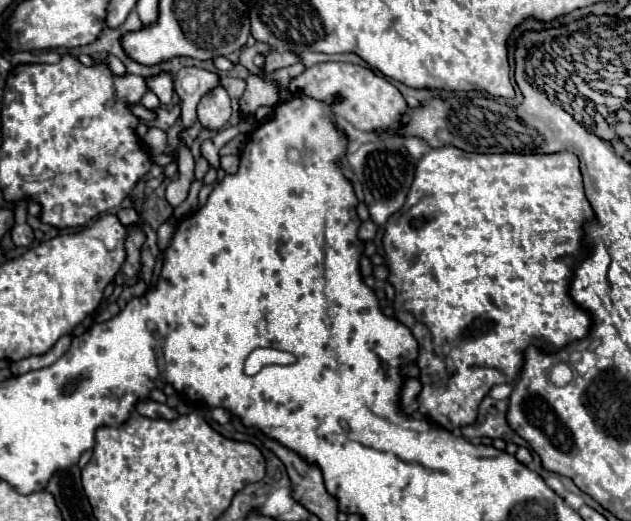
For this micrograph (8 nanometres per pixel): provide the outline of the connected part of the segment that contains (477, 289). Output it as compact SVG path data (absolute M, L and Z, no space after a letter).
M439 147L431 149L415 169L415 179L409 191L409 197L403 205L403 209L393 215L385 225L385 237L383 247L387 253L387 265L389 265L389 281L395 287L395 317L399 323L403 323L413 337L419 343L419 359L417 365L421 369L421 383L423 391L417 397L419 411L427 413L431 421L439 423L445 429L455 429L463 425L471 425L477 419L477 409L481 399L489 393L493 385L509 383L515 385L521 369L523 369L523 351L529 345L535 345L537 349L545 353L557 353L565 349L569 343L585 339L593 327L593 317L589 311L579 307L573 297L569 295L573 271L575 267L587 259L589 251L583 247L583 223L595 221L595 213L585 197L583 189L583 175L579 169L579 157L571 151L559 151L559 153L501 153L501 155L479 155L479 153L467 153L457 147Z

